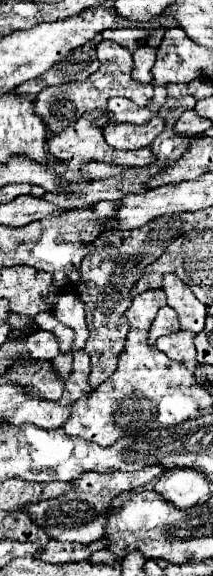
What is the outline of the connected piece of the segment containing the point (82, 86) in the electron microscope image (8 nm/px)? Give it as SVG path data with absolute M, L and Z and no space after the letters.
M104 39L97 45L96 53L101 66L87 80L83 80L83 82L67 82L67 84L59 84L59 86L49 86L49 88L43 88L37 94L33 110L47 124L49 132L57 134L65 126L71 126L73 122L77 122L85 112L89 112L93 108L105 108L107 100L113 98L113 96L129 98L129 100L133 100L141 108L151 104L155 86L153 84L139 84L139 82L135 82L131 78L133 58L131 58L129 50Z

